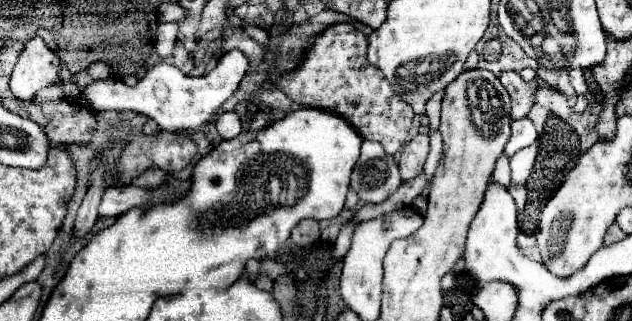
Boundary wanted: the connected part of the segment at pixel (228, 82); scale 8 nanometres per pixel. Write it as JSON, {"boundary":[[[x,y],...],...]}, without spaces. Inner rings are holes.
{"boundary":[[[230,49],[222,55],[218,65],[206,77],[188,77],[180,69],[168,63],[156,63],[146,71],[146,75],[134,85],[128,87],[122,81],[106,79],[94,81],[80,95],[82,103],[92,109],[128,109],[134,113],[148,115],[154,119],[162,131],[190,131],[202,129],[208,119],[216,113],[216,109],[238,89],[240,81],[248,71],[248,57],[240,49]]]}

